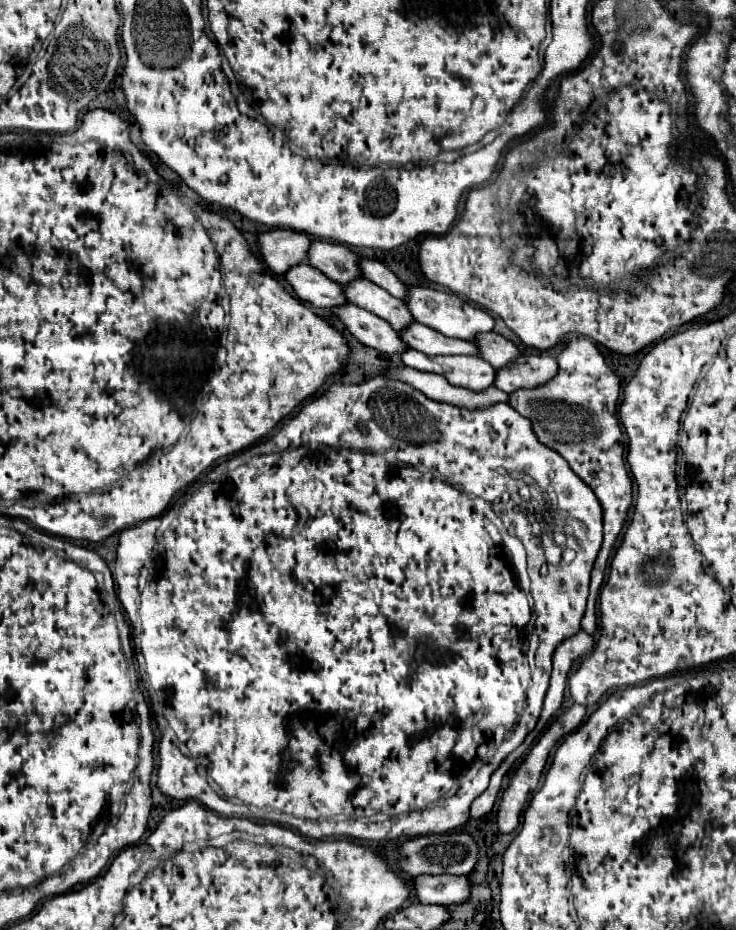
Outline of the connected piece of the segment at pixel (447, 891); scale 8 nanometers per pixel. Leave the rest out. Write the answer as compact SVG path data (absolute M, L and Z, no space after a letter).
M416 876L414 892L420 904L460 904L466 900L470 882L464 876Z

